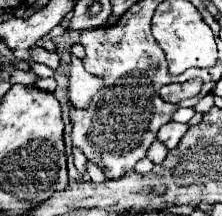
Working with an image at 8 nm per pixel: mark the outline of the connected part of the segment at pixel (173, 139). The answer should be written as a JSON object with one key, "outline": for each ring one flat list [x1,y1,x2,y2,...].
{"outline":[[170,121,170,123,166,123,164,127,160,127,158,139,160,139,168,149,174,149,174,147,180,143,180,139,182,139,182,135,184,135,186,131,188,131,188,125]]}

